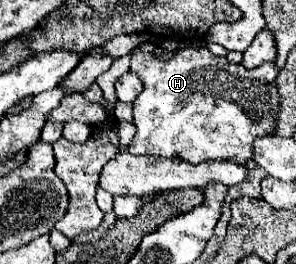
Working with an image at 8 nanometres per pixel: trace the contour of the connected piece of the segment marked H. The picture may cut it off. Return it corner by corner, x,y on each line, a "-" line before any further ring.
186,46
182,50
178,50
170,60
158,60
158,56
154,54
146,54
146,52
138,52
134,50
132,56
132,66
130,70
136,72
144,84
144,90
138,94
138,98
134,100
134,124
138,128
132,144
128,146
128,150
132,154
152,154
152,156
164,156
164,158
182,158
186,162
192,164
200,164
206,160
232,160
236,164
244,164
246,160
252,158
252,142
260,136
272,136
274,128
276,128
276,114
280,110
280,96
278,96
278,88
276,88
276,76
278,76
278,68
276,64
262,64
260,68
254,70
246,70
242,64
232,64
228,58
218,58
214,56
206,46
202,48
194,48
194,46

